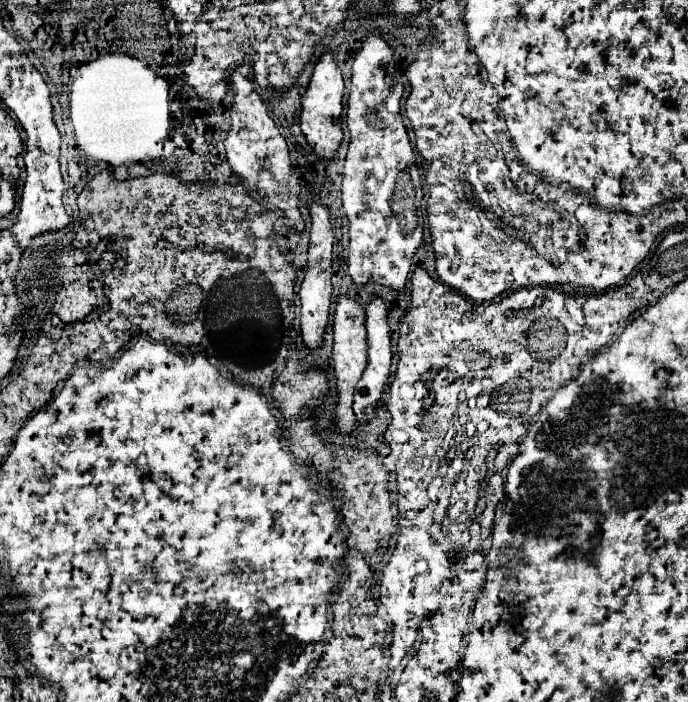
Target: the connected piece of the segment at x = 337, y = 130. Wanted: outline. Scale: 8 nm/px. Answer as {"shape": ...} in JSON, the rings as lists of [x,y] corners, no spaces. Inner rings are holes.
{"shape":[[[327,53],[315,65],[311,83],[303,95],[303,111],[301,111],[301,131],[313,151],[323,159],[329,161],[337,155],[337,149],[343,141],[341,129],[341,111],[343,111],[343,77],[337,67],[333,53]]]}

